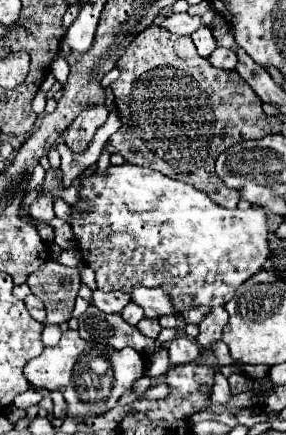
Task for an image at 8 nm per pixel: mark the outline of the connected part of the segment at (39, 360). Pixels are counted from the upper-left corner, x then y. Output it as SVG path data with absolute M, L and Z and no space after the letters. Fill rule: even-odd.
M67 329L61 337L61 341L55 347L45 347L45 351L31 359L25 365L25 377L33 387L53 389L61 391L67 399L69 417L79 417L85 413L101 415L105 405L105 411L113 409L119 403L119 397L123 393L133 391L133 383L145 375L145 359L141 353L135 353L135 349L101 349L99 345L91 345L79 337L77 331Z

